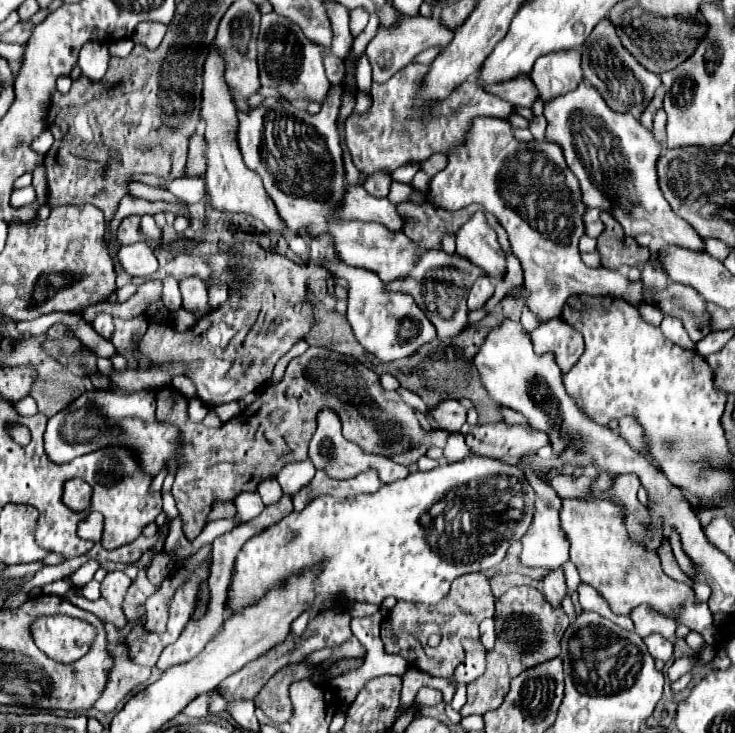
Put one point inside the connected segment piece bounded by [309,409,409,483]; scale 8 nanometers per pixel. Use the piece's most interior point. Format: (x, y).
(329, 450)

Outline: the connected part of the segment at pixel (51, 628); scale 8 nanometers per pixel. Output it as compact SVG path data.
M45 615L31 623L31 637L49 659L73 663L89 651L89 645L95 639L95 629L73 617Z

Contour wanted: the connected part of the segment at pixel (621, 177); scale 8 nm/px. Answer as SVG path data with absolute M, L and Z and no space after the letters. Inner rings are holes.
M585 81L571 93L545 103L543 115L547 119L545 141L555 141L563 147L567 167L579 179L581 197L589 209L597 207L601 211L611 211L629 237L649 233L667 245L705 251L705 241L667 205L657 185L661 143L639 123L639 119L609 109L603 97L599 97L599 91Z

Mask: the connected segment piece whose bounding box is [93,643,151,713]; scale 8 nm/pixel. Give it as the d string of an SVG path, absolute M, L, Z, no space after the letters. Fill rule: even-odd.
M125 643L119 645L109 645L107 647L111 657L113 657L113 667L109 671L107 677L107 685L105 691L101 693L101 697L95 701L97 711L101 713L111 713L115 711L115 707L143 681L149 679L151 669L149 667L139 667L129 659L129 651Z

